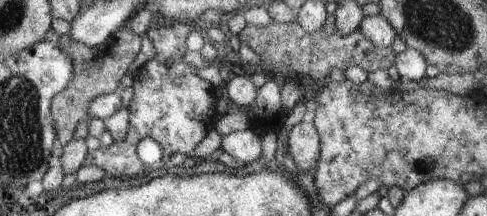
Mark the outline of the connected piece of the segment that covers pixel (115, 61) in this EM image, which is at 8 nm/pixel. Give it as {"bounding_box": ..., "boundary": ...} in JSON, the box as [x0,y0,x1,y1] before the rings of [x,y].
{"bounding_box":[52,21,141,157],"boundary":[[[127,21],[121,24],[103,44],[89,47],[76,42],[67,34],[60,34],[59,45],[72,58],[75,71],[70,84],[52,99],[52,114],[56,120],[54,155],[57,157],[60,157],[63,148],[73,139],[73,132],[77,124],[89,117],[89,104],[100,95],[120,91],[121,81],[129,77],[127,69],[141,49],[141,36],[128,28]]]}

